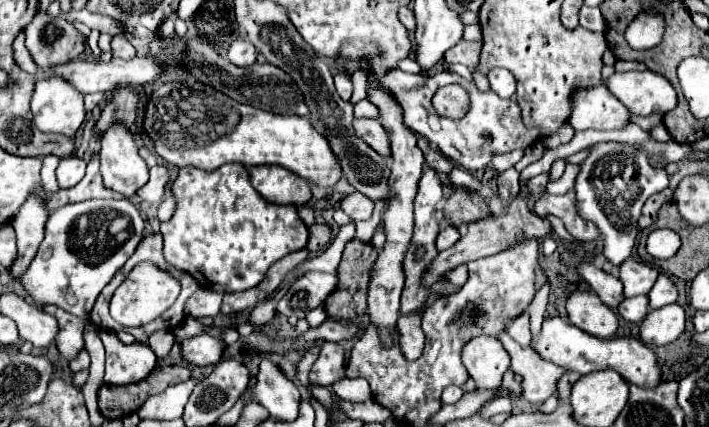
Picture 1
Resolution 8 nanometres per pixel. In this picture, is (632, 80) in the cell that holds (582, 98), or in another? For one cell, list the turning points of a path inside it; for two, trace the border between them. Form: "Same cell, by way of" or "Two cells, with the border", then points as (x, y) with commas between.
Two cells, with the border (604, 85), (607, 86), (607, 89), (609, 89), (609, 91), (619, 101), (621, 101), (623, 105), (625, 105), (625, 107), (629, 110), (630, 114)

